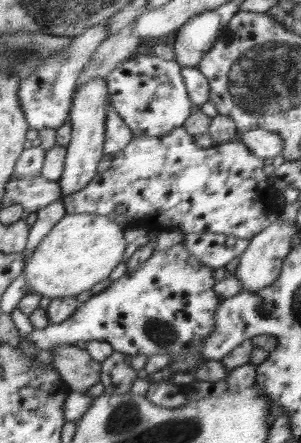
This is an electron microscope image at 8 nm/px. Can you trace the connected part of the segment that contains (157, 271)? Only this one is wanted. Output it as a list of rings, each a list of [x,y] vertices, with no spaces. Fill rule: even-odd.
[[[180,243],[168,248],[168,251],[153,251],[152,256],[146,263],[142,263],[140,269],[120,277],[118,281],[112,282],[110,287],[80,304],[79,310],[71,318],[63,323],[49,324],[42,330],[35,330],[27,337],[22,337],[22,340],[32,340],[40,349],[51,349],[52,346],[60,344],[79,345],[92,340],[106,341],[115,351],[126,355],[171,355],[173,360],[169,363],[170,369],[176,372],[190,371],[201,361],[206,361],[201,355],[196,355],[193,349],[213,332],[215,314],[220,306],[221,297],[212,291],[214,283],[217,282],[212,279],[213,270],[210,266],[200,264]]]

